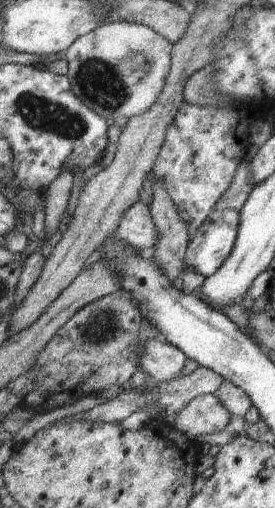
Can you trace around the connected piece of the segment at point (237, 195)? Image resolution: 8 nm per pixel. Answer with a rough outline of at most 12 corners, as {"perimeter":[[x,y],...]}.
{"perimeter":[[242,161],[232,184],[214,204],[214,210],[239,211],[254,184],[249,163]]}

